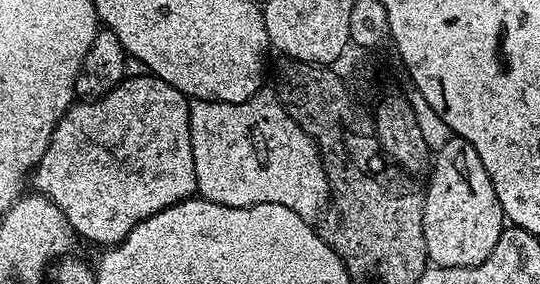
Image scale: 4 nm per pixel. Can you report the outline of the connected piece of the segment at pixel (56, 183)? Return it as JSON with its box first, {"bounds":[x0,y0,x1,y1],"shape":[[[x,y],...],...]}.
{"bounds":[31,73,197,248],"shape":[[[151,73],[135,76],[134,78],[124,78],[115,89],[104,94],[102,98],[74,101],[73,105],[65,111],[65,114],[59,120],[59,124],[47,144],[47,152],[43,152],[39,164],[33,167],[31,171],[32,189],[36,193],[42,194],[45,198],[49,198],[57,205],[59,212],[63,212],[63,216],[67,216],[74,235],[81,237],[82,234],[87,241],[94,242],[95,245],[101,246],[100,248],[117,245],[117,243],[124,240],[127,232],[131,232],[131,228],[135,228],[135,224],[147,220],[147,216],[155,216],[155,212],[163,212],[163,208],[171,208],[175,204],[179,204],[197,194],[195,156],[191,152],[189,104],[190,99],[186,98],[183,92],[179,92],[179,88],[167,84],[164,80]]]}

